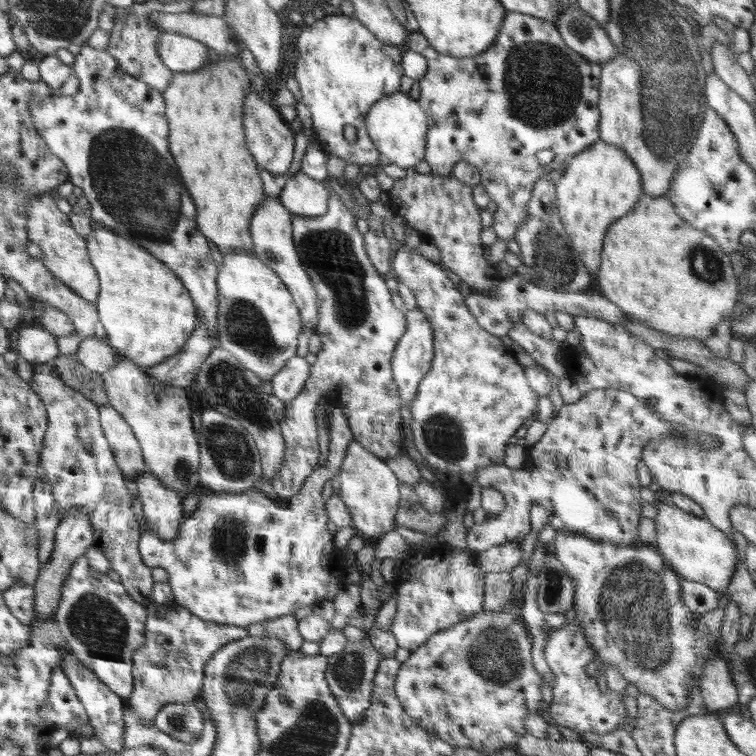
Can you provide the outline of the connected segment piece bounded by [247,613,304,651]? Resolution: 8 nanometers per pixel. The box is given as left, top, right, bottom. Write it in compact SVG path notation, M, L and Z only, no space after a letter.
M294 613L282 615L278 619L264 620L264 623L252 623L247 631L250 636L278 637L292 651L300 650L303 638L298 632L298 619Z

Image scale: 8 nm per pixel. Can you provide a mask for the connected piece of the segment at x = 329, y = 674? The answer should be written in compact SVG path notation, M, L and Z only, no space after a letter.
M368 637L355 642L347 641L342 652L328 657L325 674L328 687L334 695L334 699L338 701L344 716L351 723L362 720L366 709L370 706L374 677L381 659L380 652L372 645L372 641Z

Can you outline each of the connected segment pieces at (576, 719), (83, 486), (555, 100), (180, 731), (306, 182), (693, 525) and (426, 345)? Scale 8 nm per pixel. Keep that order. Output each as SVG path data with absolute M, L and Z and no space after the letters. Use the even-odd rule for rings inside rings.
M576 626L553 628L544 645L544 658L550 670L554 672L552 686L554 699L550 703L549 715L556 724L580 732L582 735L584 732L610 734L618 726L625 726L626 720L628 720L626 706L619 698L620 694L609 689L602 692L596 677L586 673L586 666L590 662L596 661L595 657L596 652L586 640L586 635L578 632Z
M34 373L30 383L47 407L49 424L40 466L46 470L46 480L52 485L58 511L64 515L74 507L84 507L90 512L95 546L102 550L112 570L120 576L128 596L144 607L151 605L154 578L139 551L144 524L132 511L133 496L126 488L125 478L101 428L98 406L81 392L67 386L58 376Z
M516 11L506 12L490 48L476 56L454 57L440 53L428 44L420 31L408 33L404 48L421 54L427 62L426 74L418 80L420 95L417 101L427 116L424 160L431 174L446 176L460 161L473 164L479 170L481 185L497 204L492 225L496 236L506 242L512 240L528 216L534 184L599 139L601 65L584 59L564 44L554 22ZM544 149L552 150L555 157L550 163L541 165L536 153Z
M194 701L170 703L158 712L155 725L178 741L192 744L202 736L206 718Z
M304 169L286 179L278 197L293 215L318 216L328 210L329 193L323 181L310 178Z
M666 502L655 503L658 514L654 517L654 524L656 525L656 543L654 547L665 558L669 568L683 580L692 580L705 584L716 591L725 591L732 581L732 576L735 572L736 561L738 561L738 552L734 548L734 544L730 542L730 538L716 528L705 519L687 512L676 506L670 506Z
M416 306L405 313L405 330L391 355L391 372L394 382L398 384L398 394L401 404L406 408L412 406L420 381L431 370L434 359L434 332L430 322L425 318L424 312Z

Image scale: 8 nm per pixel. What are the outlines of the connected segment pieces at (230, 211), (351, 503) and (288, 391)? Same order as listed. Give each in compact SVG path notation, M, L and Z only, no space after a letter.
M209 49L210 63L192 72L175 72L169 86L163 91L165 116L169 134L169 151L174 157L178 170L186 182L186 188L196 206L196 226L206 239L211 240L224 254L236 251L254 253L254 242L250 236L250 219L256 207L262 203L266 194L258 173L258 163L246 147L244 134L244 98L251 92L251 75L242 66L240 55L223 57Z
M356 441L350 442L348 447L346 447L346 455L344 455L342 459L342 464L336 478L340 481L339 495L348 507L352 517L353 524L351 526L357 530L357 535L364 538L366 546L369 545L369 540L370 542L374 541L374 544L370 545L374 547L384 533L390 532L396 528L396 526L394 526L394 519L396 519L396 511L398 511L398 503L400 500L400 481L398 481L392 469L386 465L385 460L372 454L366 447L363 447Z
M294 356L280 372L272 377L272 394L282 401L292 400L300 393L306 379L310 377L310 364L305 358Z

